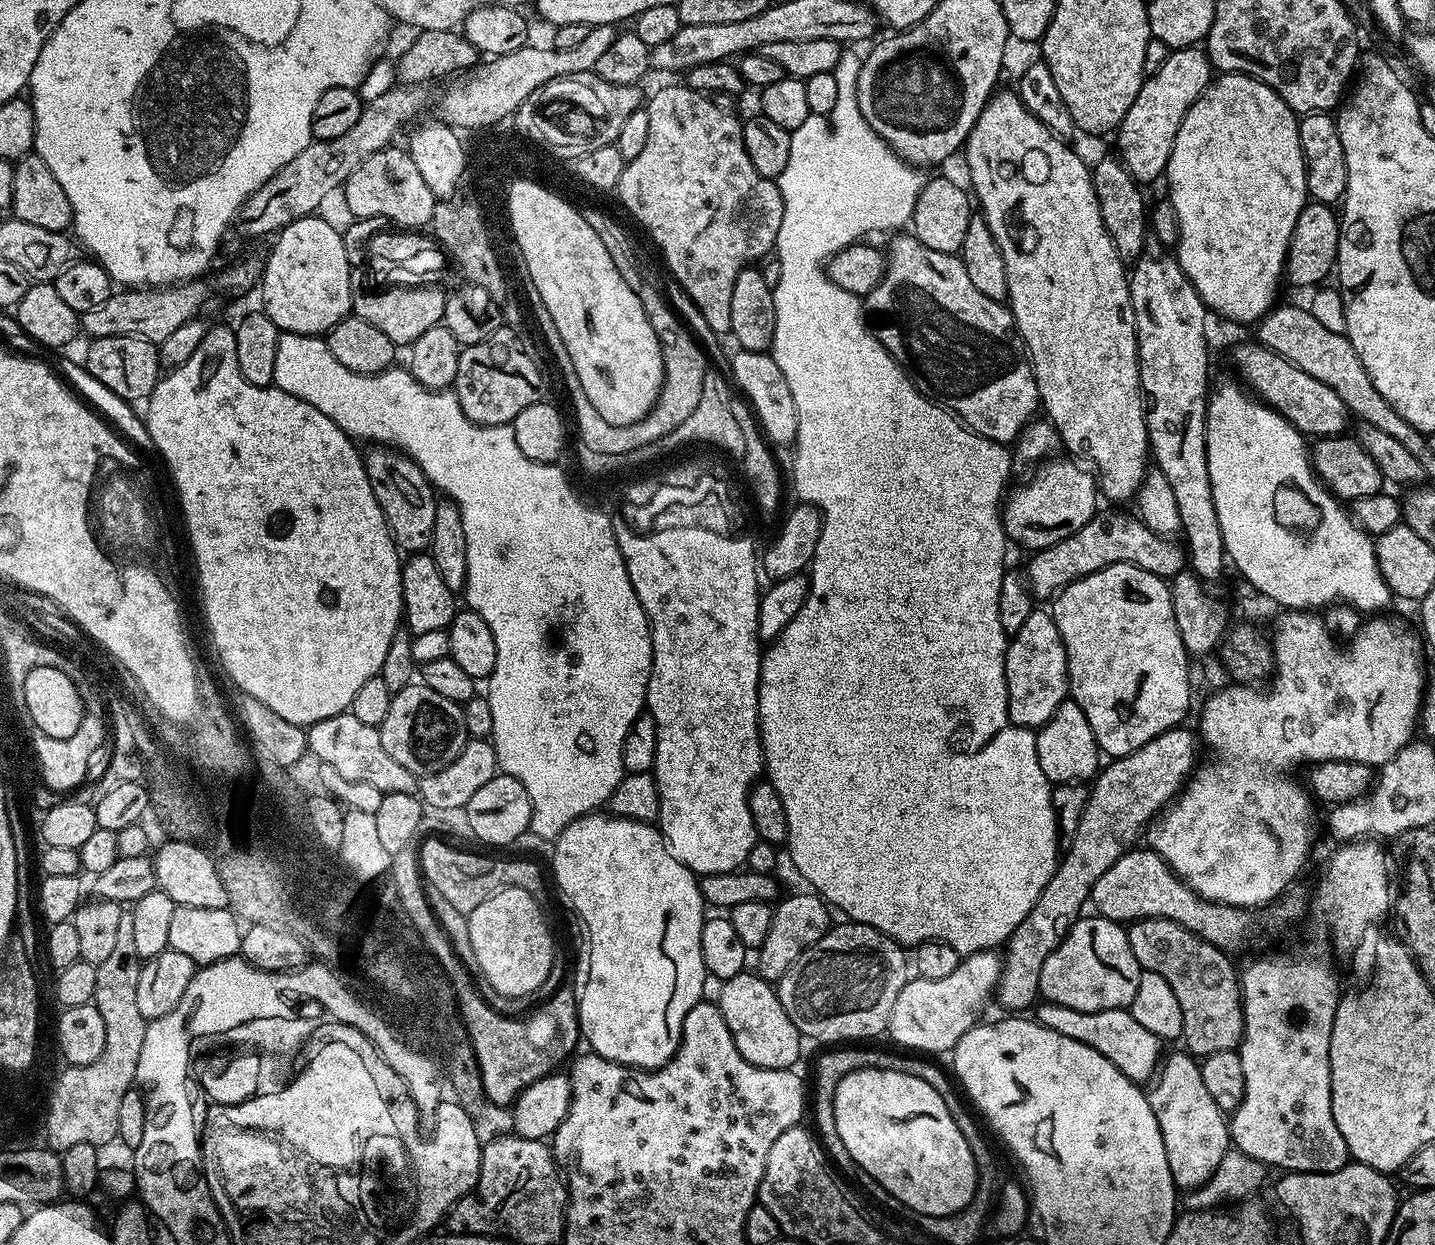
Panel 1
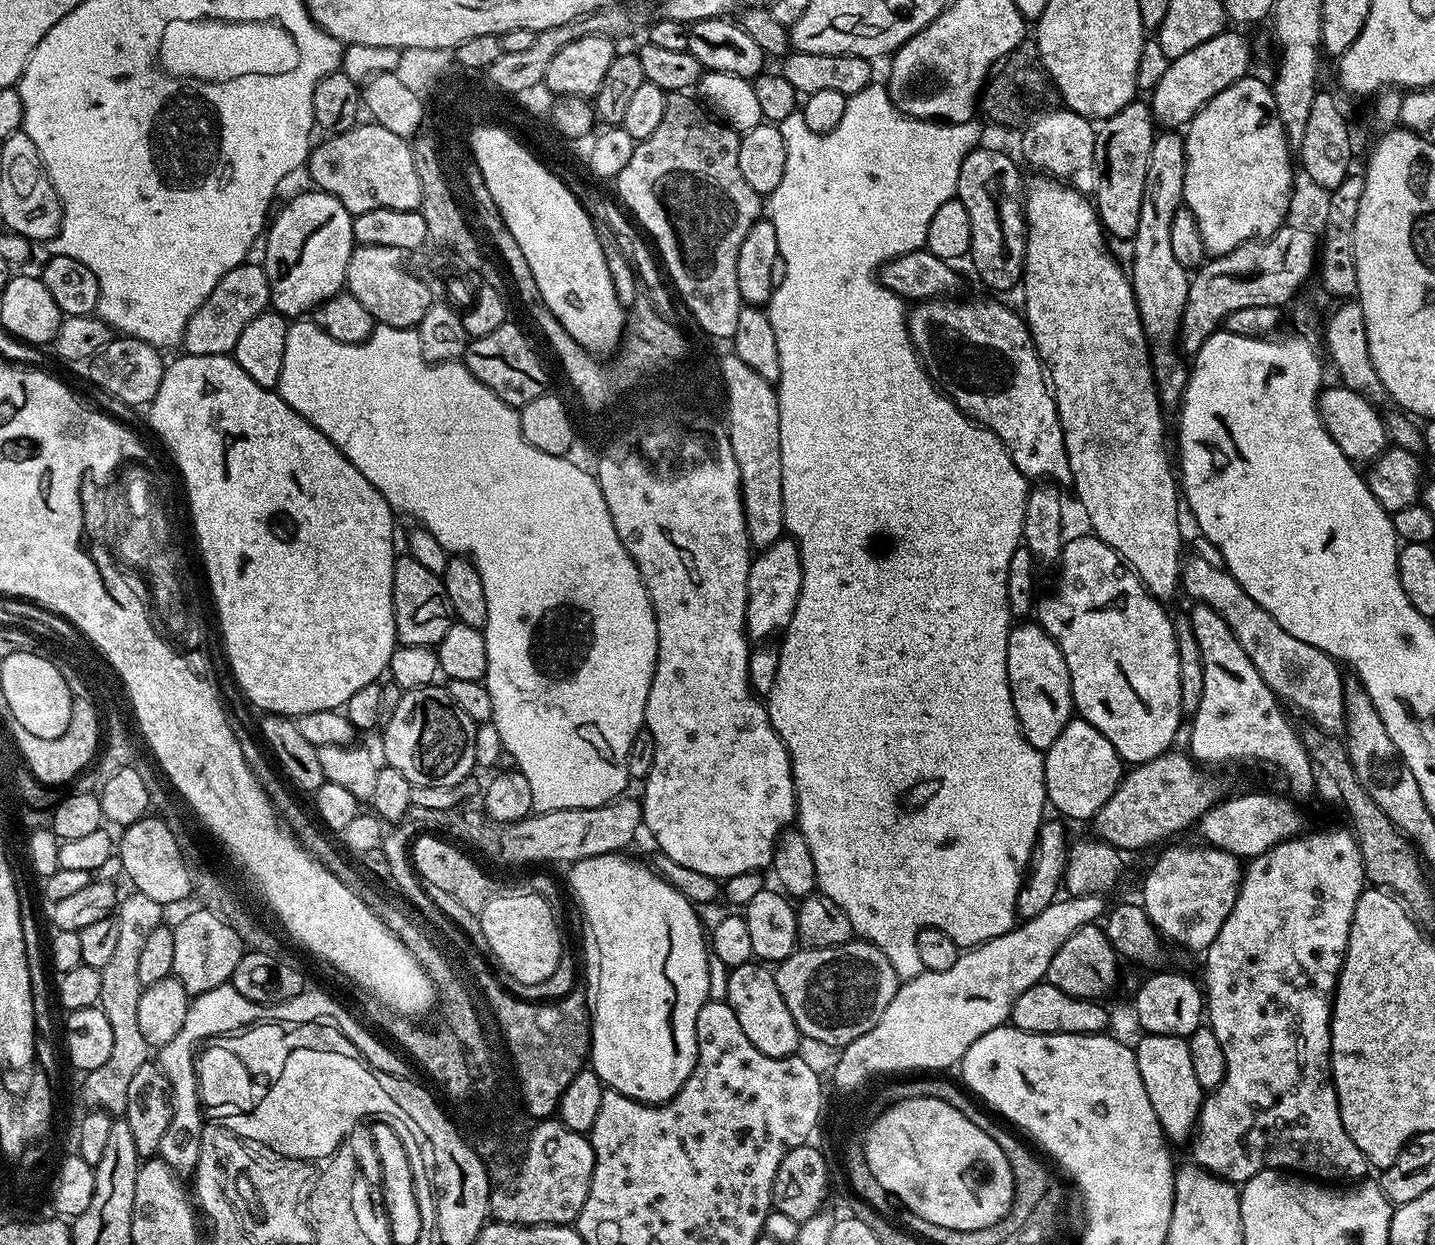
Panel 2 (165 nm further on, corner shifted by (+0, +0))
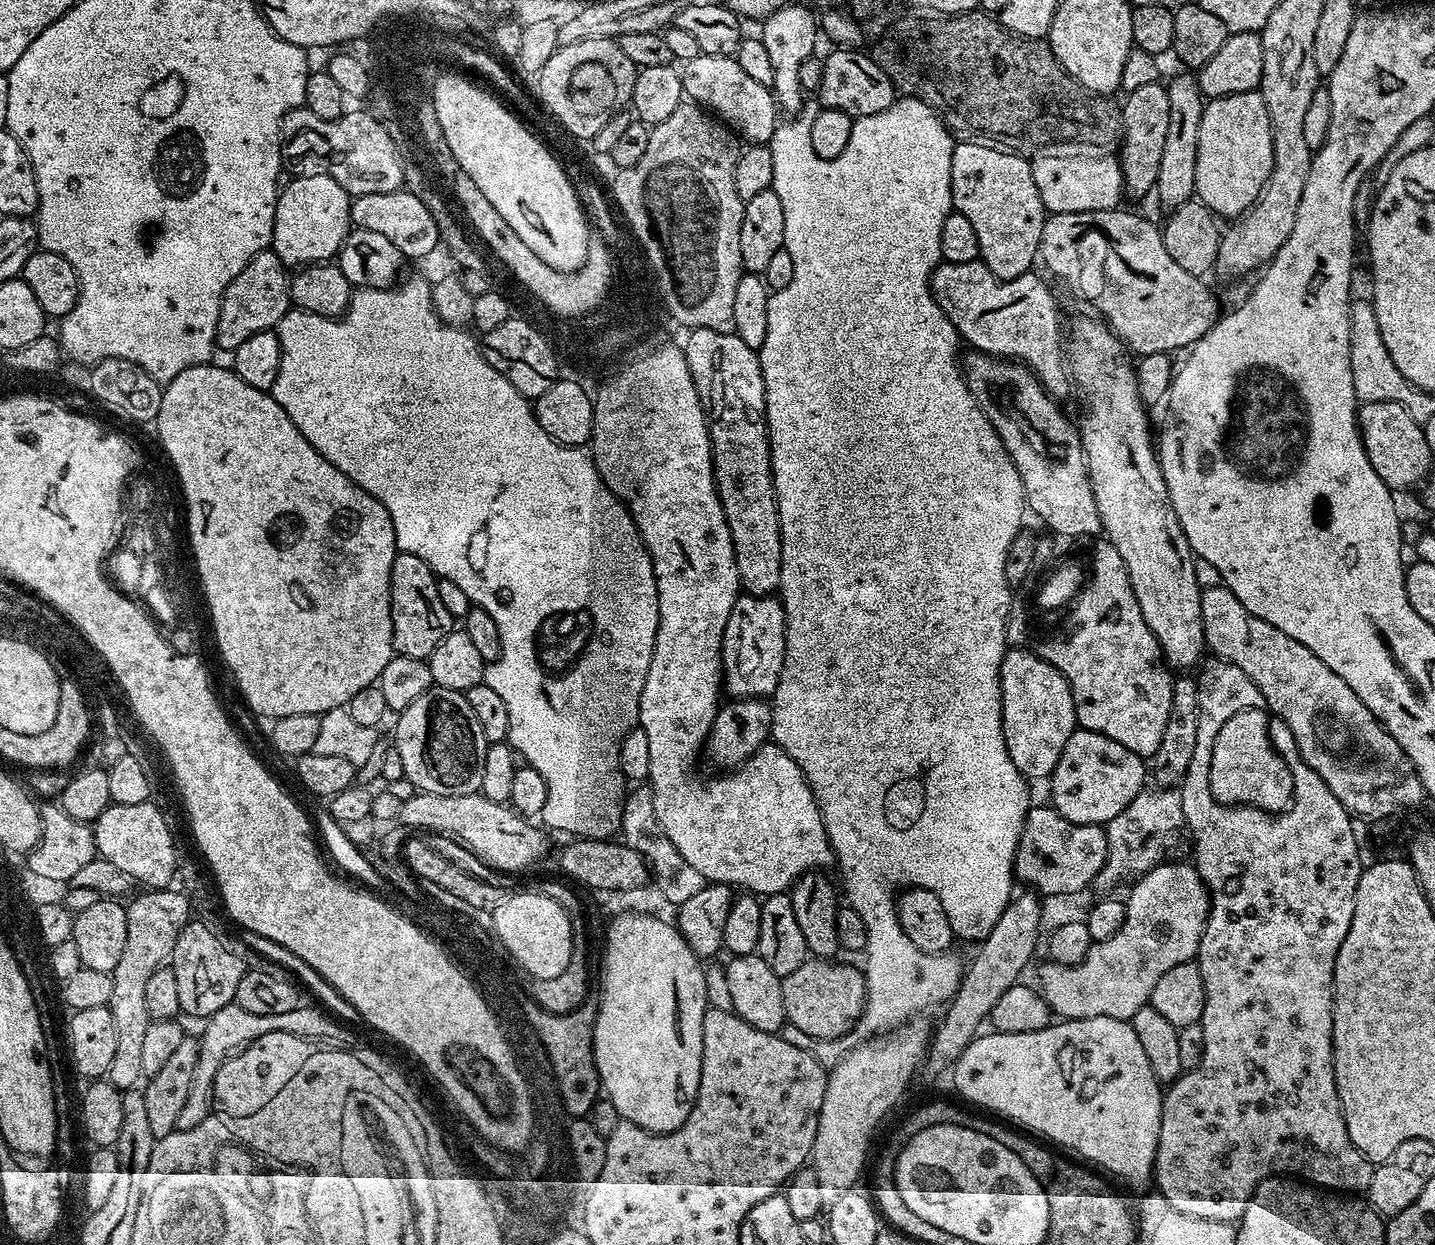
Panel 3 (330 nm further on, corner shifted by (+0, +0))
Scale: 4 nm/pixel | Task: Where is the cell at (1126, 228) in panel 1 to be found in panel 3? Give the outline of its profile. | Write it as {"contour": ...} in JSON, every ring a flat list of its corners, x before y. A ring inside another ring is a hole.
{"contour":[[1157,82,1150,86,1141,86,1138,90,1123,97,1120,117,1122,135,1118,145,1120,173,1124,179,1124,191,1130,197,1144,196,1153,191,1158,178,1158,165,1162,162,1162,150,1165,149,1166,132,1170,125,1170,103,1167,87]]}

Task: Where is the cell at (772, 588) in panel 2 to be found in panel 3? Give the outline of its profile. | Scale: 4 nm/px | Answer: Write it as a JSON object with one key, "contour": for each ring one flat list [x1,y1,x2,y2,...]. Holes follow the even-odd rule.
{"contour":[[775,595,737,596,730,610,730,618,726,622,724,637,720,643,720,665,724,668,722,688,732,698,768,698,778,686,778,678,782,674,784,655,786,654,786,618,784,606]]}

